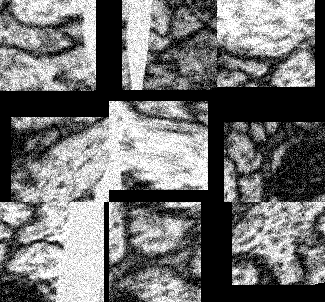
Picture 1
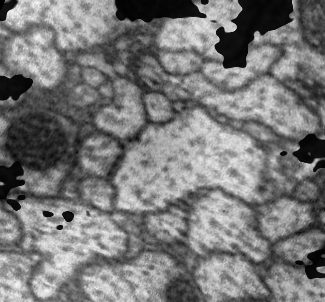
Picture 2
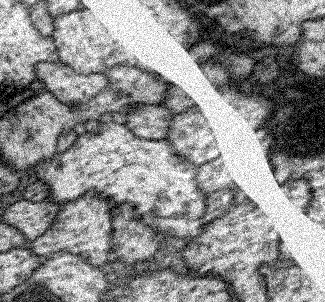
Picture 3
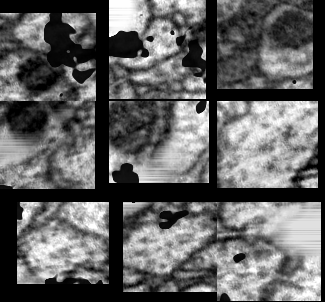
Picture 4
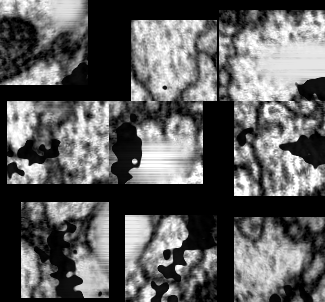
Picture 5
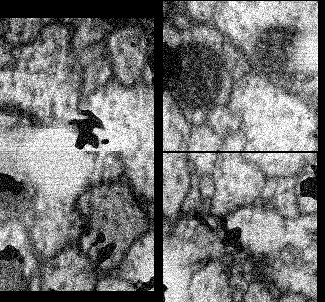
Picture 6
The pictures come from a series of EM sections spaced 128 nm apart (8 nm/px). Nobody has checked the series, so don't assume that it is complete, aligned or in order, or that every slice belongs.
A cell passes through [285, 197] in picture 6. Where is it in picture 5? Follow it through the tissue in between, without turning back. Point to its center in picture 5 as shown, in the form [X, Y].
[253, 227]

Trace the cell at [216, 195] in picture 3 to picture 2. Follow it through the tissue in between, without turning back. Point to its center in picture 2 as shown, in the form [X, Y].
[94, 191]

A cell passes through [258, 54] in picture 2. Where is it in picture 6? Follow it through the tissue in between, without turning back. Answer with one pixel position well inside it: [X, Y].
[236, 185]

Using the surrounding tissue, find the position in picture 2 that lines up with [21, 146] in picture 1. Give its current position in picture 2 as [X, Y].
[298, 134]

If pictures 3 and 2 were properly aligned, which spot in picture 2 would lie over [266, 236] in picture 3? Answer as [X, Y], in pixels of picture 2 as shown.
[26, 227]

